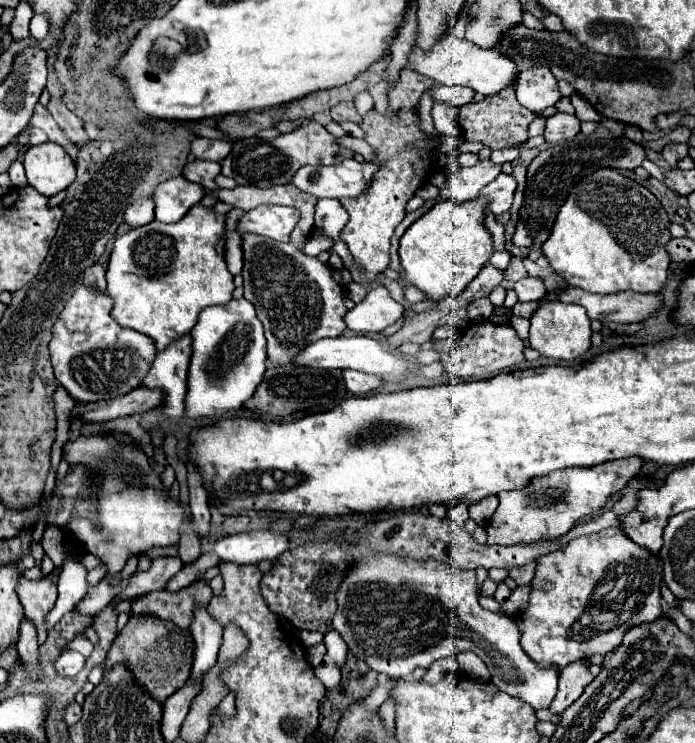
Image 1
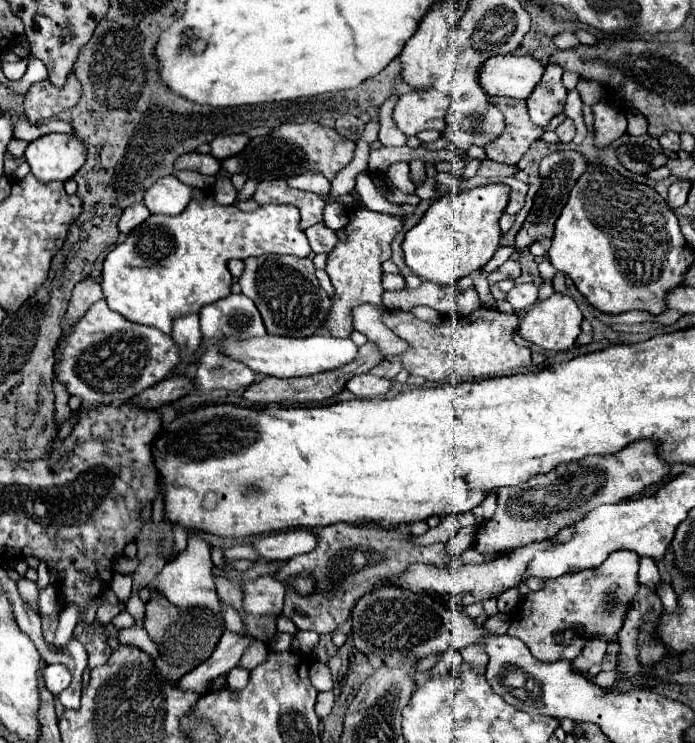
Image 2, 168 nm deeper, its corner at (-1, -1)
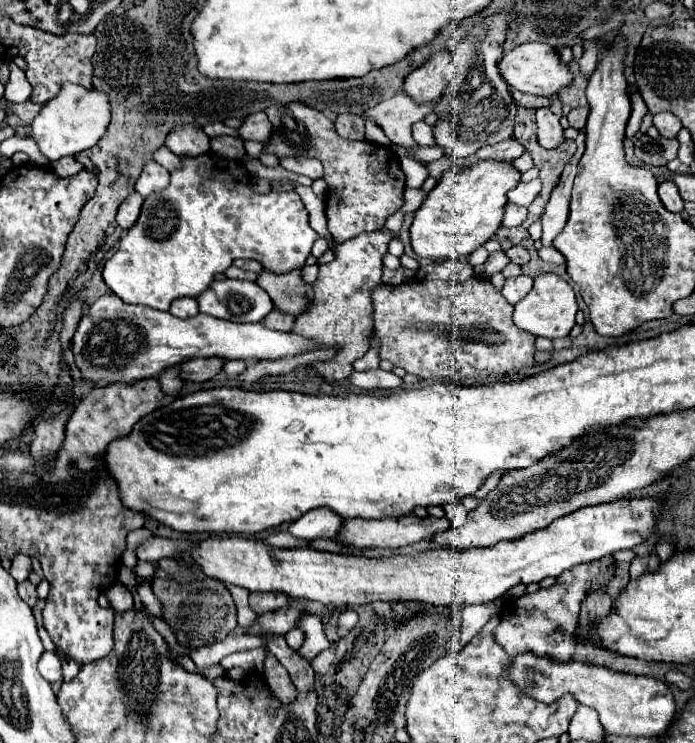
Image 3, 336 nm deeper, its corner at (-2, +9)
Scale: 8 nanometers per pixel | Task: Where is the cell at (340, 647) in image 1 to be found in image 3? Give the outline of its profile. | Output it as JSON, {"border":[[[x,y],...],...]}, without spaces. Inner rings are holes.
{"border":[[[343,610],[343,612],[339,614],[339,626],[341,626],[341,628],[351,630],[355,624],[357,624],[357,612],[355,612],[355,610]]]}

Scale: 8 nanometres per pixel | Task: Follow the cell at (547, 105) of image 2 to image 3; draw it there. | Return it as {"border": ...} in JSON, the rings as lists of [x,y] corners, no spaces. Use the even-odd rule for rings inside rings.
{"border":[[[553,100],[553,104],[549,108],[537,110],[537,138],[539,138],[539,144],[547,150],[565,142],[563,126],[559,124],[559,118],[561,118],[559,100]]]}

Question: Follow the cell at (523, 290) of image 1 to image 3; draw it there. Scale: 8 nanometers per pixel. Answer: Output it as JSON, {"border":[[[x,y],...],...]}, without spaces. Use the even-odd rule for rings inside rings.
{"border":[[[523,274],[523,276],[517,276],[517,278],[507,278],[505,286],[501,288],[501,294],[505,296],[505,300],[509,304],[517,304],[519,300],[523,300],[529,294],[531,288],[533,288],[533,278]]]}

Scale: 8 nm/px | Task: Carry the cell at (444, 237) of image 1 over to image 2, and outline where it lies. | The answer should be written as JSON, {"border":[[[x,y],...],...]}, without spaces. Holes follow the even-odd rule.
{"border":[[[488,184],[436,198],[422,220],[404,236],[402,250],[406,266],[422,280],[438,286],[450,286],[456,280],[482,270],[500,246],[502,230],[498,218],[508,204],[508,196],[508,186]]]}

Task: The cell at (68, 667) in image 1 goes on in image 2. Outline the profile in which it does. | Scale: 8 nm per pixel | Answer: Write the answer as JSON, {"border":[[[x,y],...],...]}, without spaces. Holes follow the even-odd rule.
{"border":[[[64,664],[46,666],[42,674],[46,680],[46,688],[50,688],[52,694],[60,694],[70,684],[70,670]]]}

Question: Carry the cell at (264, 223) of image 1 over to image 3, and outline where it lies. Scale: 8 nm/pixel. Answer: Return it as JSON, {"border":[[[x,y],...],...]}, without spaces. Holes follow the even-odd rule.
{"border":[[[207,152],[207,154],[201,154],[201,156],[195,156],[195,158],[181,158],[181,168],[179,170],[173,170],[171,172],[171,182],[165,190],[159,190],[151,196],[145,198],[143,202],[143,210],[141,210],[141,216],[139,220],[135,222],[135,226],[131,230],[127,230],[127,234],[121,238],[119,242],[119,250],[105,262],[105,268],[103,268],[103,280],[105,284],[111,288],[113,294],[117,294],[123,302],[127,304],[141,304],[141,306],[149,306],[149,308],[155,308],[155,310],[169,310],[171,302],[177,300],[177,298],[183,298],[183,296],[199,296],[203,290],[209,288],[209,284],[213,282],[213,276],[217,272],[225,272],[233,260],[237,258],[253,258],[257,262],[261,262],[269,272],[273,274],[285,274],[285,272],[291,272],[291,270],[297,270],[297,268],[303,268],[307,256],[311,254],[311,246],[313,242],[317,240],[317,232],[309,226],[309,216],[307,216],[307,210],[299,198],[297,192],[281,192],[281,194],[275,194],[275,192],[267,192],[267,194],[259,194],[251,188],[251,178],[245,170],[245,166],[241,162],[235,162],[235,160],[223,160],[221,156],[213,154],[213,152]]]}

